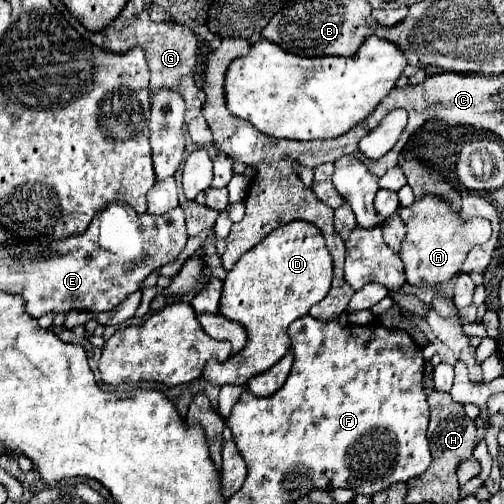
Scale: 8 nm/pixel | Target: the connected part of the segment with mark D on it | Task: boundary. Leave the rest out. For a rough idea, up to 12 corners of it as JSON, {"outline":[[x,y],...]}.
{"outline":[[296,221],[244,253],[220,313],[248,345],[208,363],[242,385],[290,349],[288,325],[326,297],[332,257]]}

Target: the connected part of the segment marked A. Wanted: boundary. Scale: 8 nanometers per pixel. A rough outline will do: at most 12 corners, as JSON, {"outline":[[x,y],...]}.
{"outline":[[438,197],[400,207],[410,287],[442,287],[486,219],[462,219]]}

